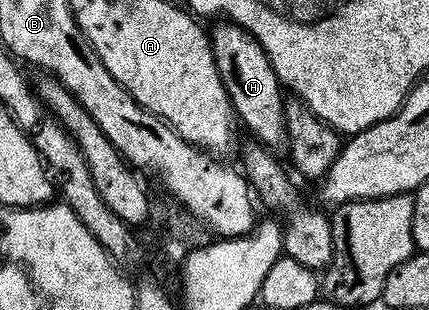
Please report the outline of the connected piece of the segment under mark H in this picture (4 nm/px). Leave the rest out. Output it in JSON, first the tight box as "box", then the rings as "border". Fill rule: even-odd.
{"box":[209,20,286,149],"border":[[[223,20],[209,31],[210,48],[217,72],[224,82],[230,104],[234,108],[235,117],[255,135],[260,144],[269,149],[285,143],[286,118],[285,101],[281,84],[270,59],[267,58],[263,46],[246,28],[240,27],[235,21]]]}

